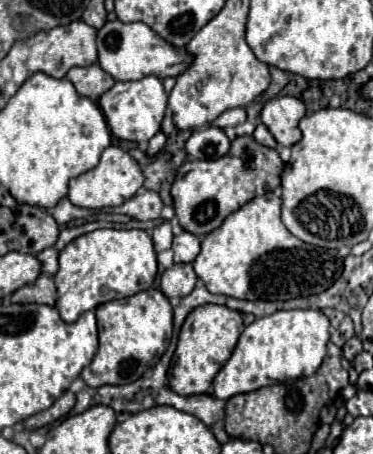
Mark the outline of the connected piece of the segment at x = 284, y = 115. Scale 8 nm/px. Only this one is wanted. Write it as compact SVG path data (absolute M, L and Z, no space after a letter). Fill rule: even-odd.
M275 97L265 103L261 111L261 121L271 131L275 141L283 147L291 147L301 139L297 123L305 115L305 103L297 97Z

